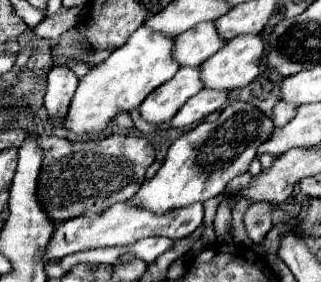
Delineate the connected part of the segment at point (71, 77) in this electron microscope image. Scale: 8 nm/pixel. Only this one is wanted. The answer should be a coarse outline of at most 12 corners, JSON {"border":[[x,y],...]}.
{"border":[[52,67],[44,105],[58,121],[68,113],[78,77],[68,67]]}

